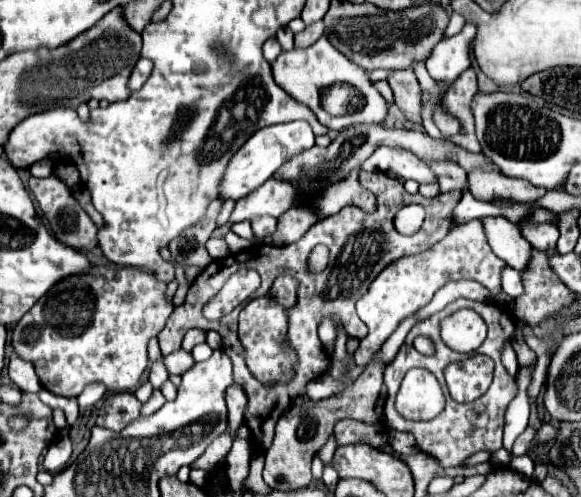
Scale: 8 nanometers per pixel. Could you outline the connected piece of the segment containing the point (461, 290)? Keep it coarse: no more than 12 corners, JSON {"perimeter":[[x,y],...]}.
{"perimeter":[[450,281],[434,295],[418,319],[442,311],[456,299],[490,299],[486,287],[468,281]]}

